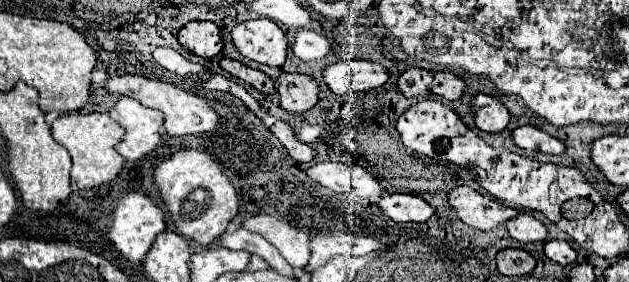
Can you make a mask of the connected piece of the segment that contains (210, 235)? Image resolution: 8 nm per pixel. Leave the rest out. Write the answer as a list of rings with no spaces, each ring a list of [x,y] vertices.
[[[197,149],[177,151],[153,171],[153,181],[159,187],[159,197],[169,211],[177,233],[207,247],[225,233],[229,221],[237,215],[237,191],[221,173],[217,161]]]

